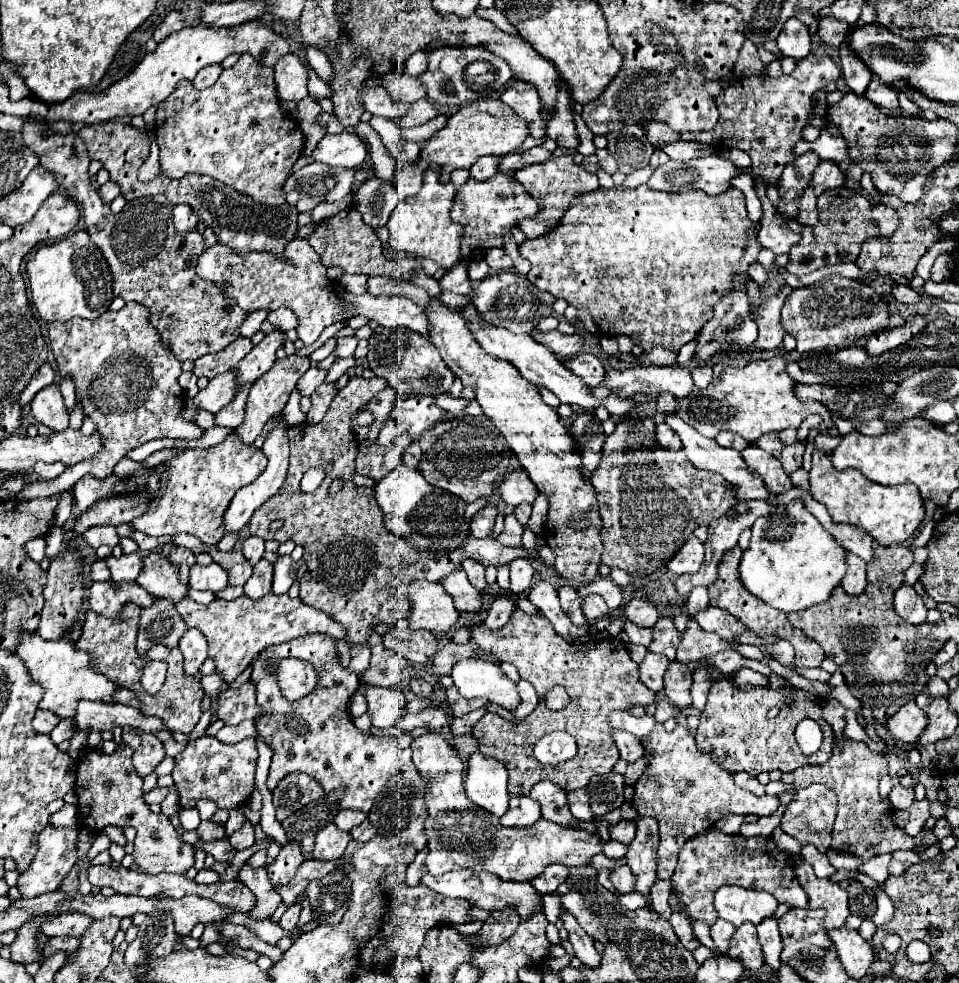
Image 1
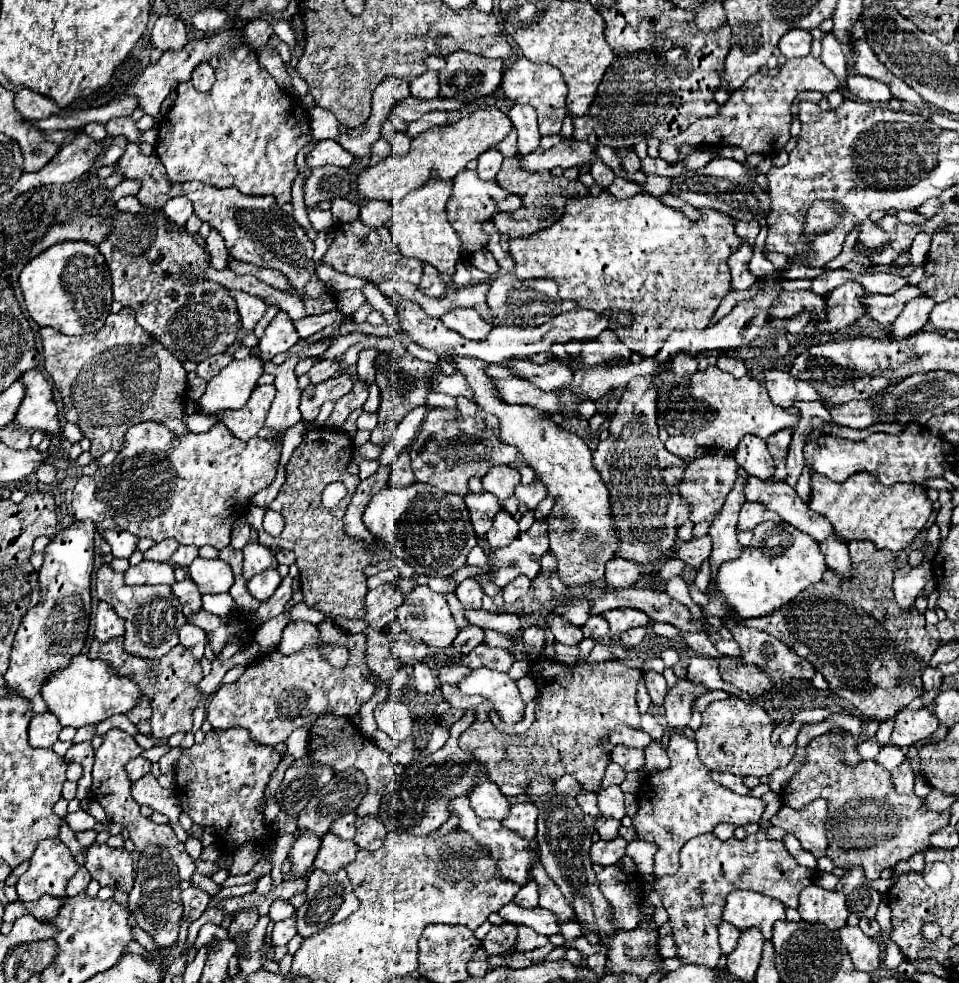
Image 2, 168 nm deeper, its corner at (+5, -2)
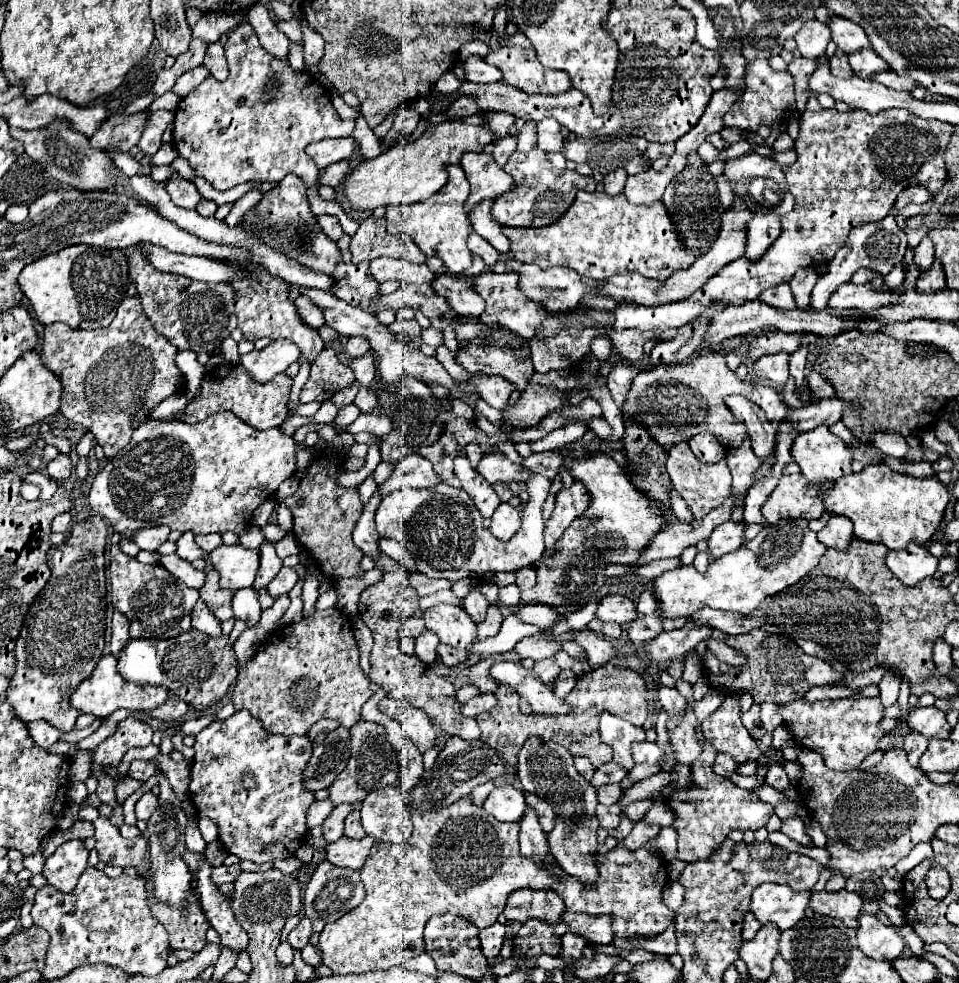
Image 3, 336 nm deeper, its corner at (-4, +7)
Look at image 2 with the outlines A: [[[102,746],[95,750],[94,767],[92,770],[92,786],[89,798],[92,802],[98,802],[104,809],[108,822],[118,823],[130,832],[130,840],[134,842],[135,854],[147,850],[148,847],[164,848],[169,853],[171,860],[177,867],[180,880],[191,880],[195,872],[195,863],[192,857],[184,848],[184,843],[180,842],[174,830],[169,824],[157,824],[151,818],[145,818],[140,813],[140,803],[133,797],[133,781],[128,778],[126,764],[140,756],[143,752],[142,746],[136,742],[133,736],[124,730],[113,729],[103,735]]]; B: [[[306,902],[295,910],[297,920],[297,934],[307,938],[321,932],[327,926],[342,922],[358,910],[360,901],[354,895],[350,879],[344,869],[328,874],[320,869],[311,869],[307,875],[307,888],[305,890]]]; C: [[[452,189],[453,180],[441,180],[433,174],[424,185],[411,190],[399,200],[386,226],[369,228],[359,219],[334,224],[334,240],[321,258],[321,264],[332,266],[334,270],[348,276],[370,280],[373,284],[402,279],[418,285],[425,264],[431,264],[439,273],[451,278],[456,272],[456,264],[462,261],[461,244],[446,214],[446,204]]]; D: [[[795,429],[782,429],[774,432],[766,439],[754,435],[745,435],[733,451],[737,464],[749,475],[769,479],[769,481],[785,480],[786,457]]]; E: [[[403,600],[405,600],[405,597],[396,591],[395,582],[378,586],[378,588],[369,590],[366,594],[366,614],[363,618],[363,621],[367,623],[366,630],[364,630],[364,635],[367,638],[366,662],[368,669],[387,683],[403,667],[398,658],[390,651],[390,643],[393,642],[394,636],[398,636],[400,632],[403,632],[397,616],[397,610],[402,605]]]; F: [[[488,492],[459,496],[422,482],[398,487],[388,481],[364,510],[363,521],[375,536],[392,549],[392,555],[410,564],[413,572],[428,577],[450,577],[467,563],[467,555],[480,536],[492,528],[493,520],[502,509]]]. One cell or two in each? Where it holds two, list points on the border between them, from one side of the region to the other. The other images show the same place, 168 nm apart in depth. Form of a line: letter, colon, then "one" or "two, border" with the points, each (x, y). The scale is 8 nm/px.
A: one
B: one
C: two, border (387, 224), (389, 234), (398, 250), (404, 256), (416, 257), (423, 264)
D: two, border (765, 439), (765, 446), (775, 466), (773, 474), (768, 478)
E: one
F: two, border (463, 497), (471, 526), (478, 537)

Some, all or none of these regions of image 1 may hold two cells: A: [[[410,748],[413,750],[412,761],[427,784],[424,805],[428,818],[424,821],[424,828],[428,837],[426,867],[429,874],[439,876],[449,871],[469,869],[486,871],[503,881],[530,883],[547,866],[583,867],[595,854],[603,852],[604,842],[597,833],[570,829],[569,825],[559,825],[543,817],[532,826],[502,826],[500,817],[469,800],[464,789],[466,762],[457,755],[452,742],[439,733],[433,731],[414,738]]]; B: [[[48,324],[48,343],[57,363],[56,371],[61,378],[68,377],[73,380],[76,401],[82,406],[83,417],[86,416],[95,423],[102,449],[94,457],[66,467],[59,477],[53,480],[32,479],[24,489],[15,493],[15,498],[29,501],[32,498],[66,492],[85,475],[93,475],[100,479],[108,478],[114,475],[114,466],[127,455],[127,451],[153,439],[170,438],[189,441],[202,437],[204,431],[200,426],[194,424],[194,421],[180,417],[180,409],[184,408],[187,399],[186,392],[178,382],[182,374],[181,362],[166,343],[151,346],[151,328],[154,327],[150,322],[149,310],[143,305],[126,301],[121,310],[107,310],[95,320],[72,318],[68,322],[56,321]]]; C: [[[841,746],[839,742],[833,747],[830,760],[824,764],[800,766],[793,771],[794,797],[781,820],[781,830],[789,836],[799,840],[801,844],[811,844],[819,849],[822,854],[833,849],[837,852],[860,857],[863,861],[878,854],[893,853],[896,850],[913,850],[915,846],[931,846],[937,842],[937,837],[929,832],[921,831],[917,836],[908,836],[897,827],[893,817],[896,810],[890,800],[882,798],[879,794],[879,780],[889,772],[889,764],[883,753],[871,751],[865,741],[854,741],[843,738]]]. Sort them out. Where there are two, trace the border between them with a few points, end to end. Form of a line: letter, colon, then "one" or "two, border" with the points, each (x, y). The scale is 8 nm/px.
A: one
B: one
C: two, border (793, 791), (817, 782), (825, 784), (833, 792), (836, 808), (830, 848)

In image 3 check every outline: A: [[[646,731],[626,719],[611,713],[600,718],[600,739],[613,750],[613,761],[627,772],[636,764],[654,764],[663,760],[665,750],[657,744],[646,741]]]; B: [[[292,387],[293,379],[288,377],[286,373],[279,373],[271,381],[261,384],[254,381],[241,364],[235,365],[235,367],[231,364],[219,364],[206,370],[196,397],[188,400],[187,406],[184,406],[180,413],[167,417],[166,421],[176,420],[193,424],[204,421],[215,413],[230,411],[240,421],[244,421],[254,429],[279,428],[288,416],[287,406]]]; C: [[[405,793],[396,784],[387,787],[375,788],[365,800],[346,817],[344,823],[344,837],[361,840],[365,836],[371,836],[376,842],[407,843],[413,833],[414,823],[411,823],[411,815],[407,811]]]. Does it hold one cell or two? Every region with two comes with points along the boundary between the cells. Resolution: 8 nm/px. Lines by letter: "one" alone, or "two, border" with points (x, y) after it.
A: two, border (645, 740), (637, 741), (631, 747), (631, 756), (636, 763)
B: one
C: two, border (359, 807), (360, 822), (366, 835)

